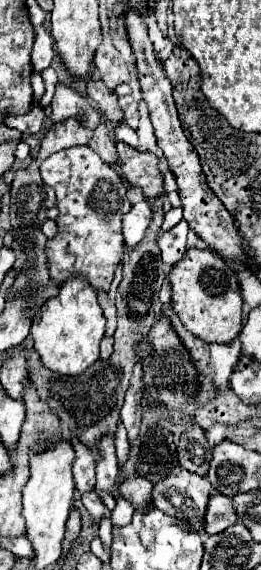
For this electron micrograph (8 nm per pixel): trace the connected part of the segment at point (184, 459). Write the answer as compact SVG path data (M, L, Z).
M189 426L189 430L181 436L179 448L179 464L199 476L207 476L211 462L211 446L199 426Z

